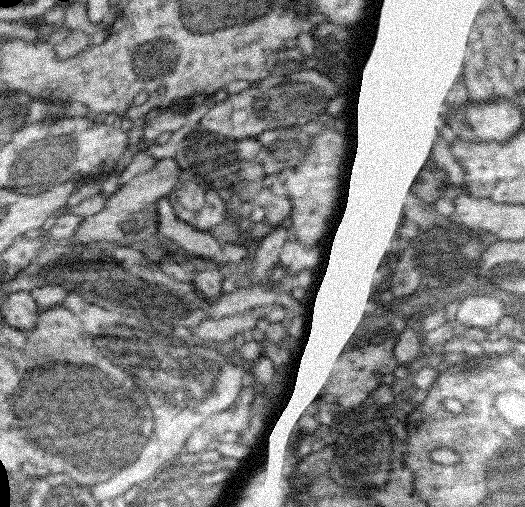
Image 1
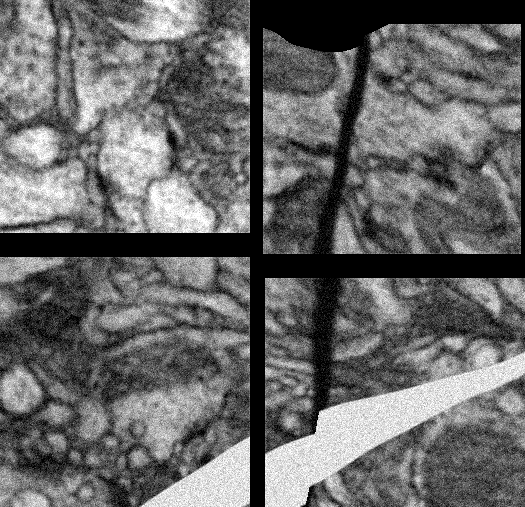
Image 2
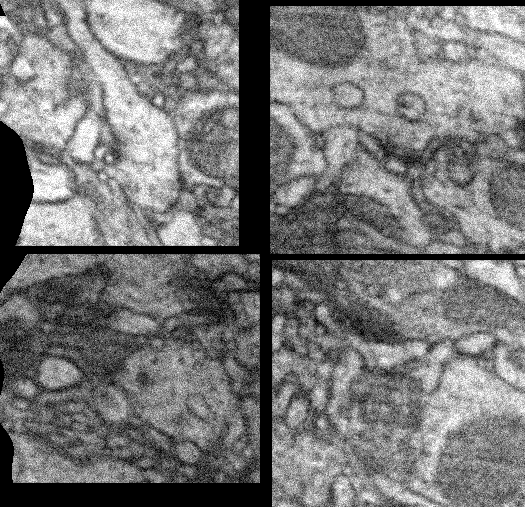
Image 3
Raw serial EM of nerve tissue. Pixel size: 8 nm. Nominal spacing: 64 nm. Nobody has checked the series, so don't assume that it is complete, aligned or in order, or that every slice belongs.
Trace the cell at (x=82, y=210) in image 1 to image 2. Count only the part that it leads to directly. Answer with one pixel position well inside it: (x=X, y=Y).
(x=406, y=288)

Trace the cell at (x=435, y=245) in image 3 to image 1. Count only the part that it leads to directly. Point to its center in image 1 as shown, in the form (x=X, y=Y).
(x=65, y=225)

